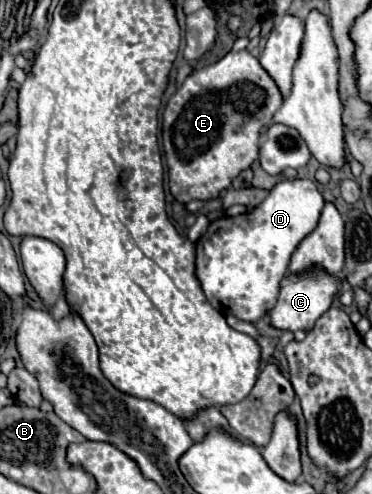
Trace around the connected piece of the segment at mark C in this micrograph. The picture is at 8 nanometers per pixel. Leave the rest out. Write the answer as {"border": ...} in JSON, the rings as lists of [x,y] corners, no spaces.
{"border":[[[317,265],[303,269],[301,273],[287,273],[279,283],[279,295],[275,305],[267,311],[269,325],[281,331],[311,331],[315,321],[331,307],[333,299],[339,295],[341,279]]]}

